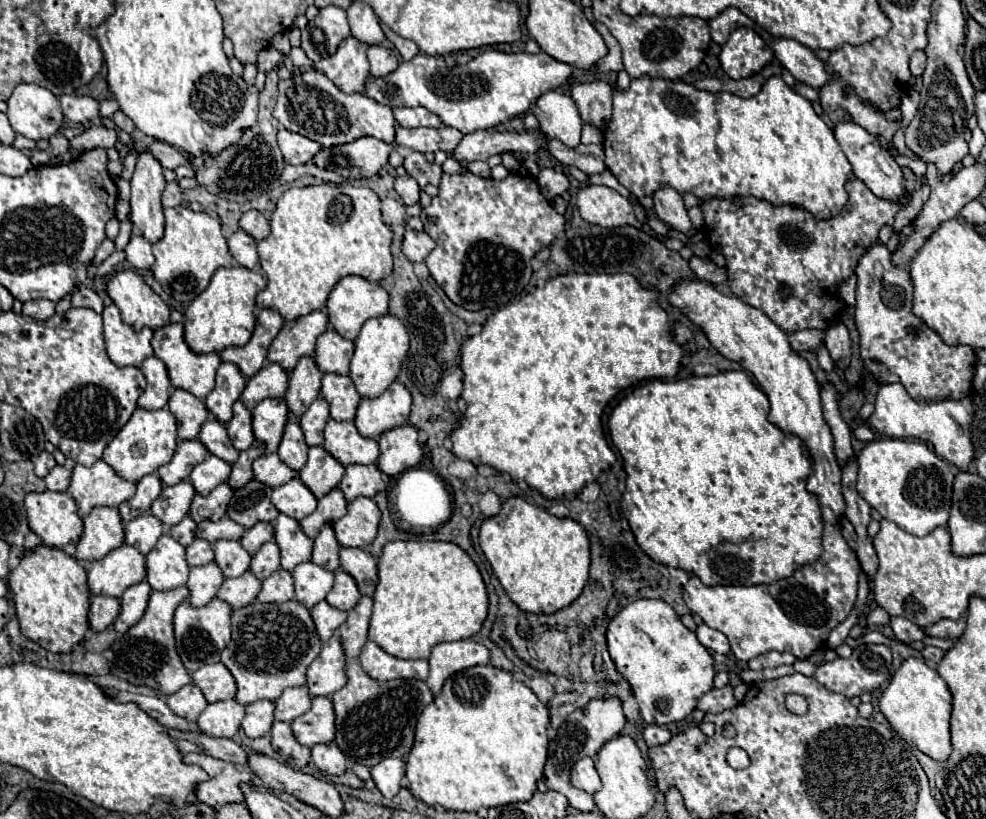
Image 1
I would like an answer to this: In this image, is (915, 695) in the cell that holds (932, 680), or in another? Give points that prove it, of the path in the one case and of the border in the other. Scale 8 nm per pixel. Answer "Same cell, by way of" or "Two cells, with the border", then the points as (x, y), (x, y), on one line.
Same cell, by way of (921, 684)

